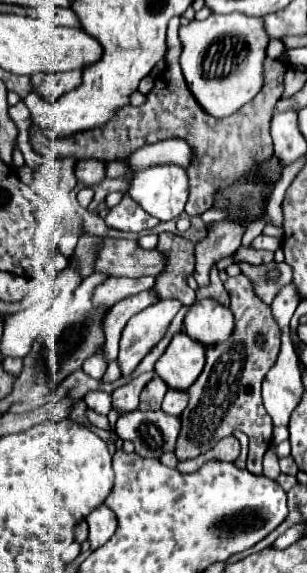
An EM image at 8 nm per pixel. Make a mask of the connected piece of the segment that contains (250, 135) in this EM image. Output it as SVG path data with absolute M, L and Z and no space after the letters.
M174 16L168 24L168 36L166 36L166 68L162 72L162 78L154 82L154 88L146 94L146 102L138 108L134 106L122 106L114 112L114 118L106 122L106 126L84 130L78 134L72 134L70 138L52 140L38 130L38 126L30 126L30 144L34 152L48 158L98 158L98 160L122 160L130 156L134 150L138 150L144 144L160 142L166 138L184 138L196 152L196 158L192 166L188 168L190 176L190 198L186 202L188 214L202 214L206 212L214 202L214 192L222 186L228 186L242 178L242 172L250 168L256 160L270 158L274 154L272 150L272 138L270 138L270 120L274 114L274 102L282 96L284 84L284 72L286 66L282 66L278 60L266 58L264 66L264 84L262 90L256 94L250 104L242 106L242 110L234 112L230 118L210 118L198 102L194 102L194 96L190 94L186 80L182 78L182 70L178 64L180 56L180 40L178 40L178 28L180 18Z

